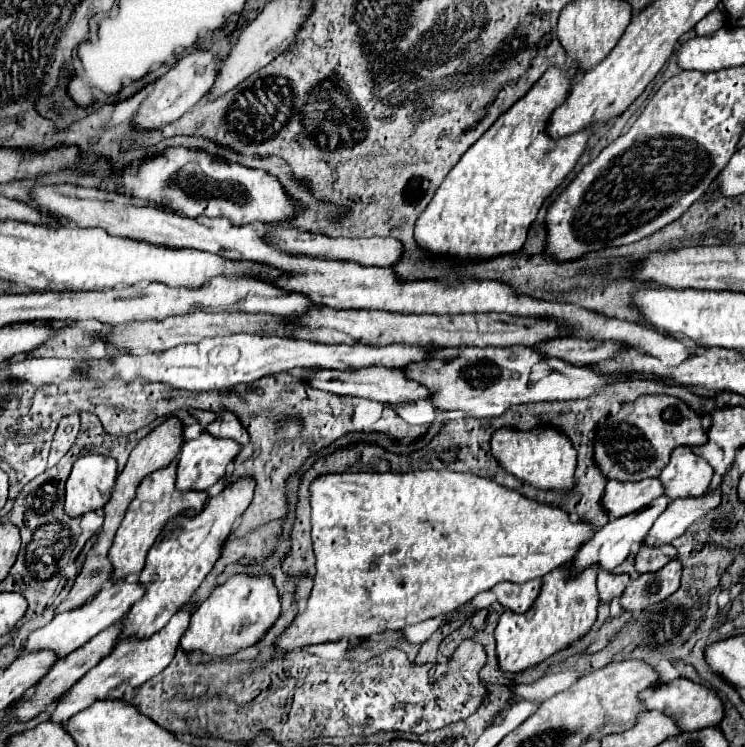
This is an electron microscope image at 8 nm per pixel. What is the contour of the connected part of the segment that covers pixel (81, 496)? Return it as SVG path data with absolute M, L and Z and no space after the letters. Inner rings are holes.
M87 455L73 463L71 475L65 483L65 513L81 517L87 511L103 507L117 479L117 461L107 455Z

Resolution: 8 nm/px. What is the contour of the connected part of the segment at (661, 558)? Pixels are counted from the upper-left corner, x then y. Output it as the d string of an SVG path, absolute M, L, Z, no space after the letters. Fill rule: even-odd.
M661 545L661 547L641 547L639 553L635 555L635 569L637 573L653 573L659 571L661 567L665 567L665 563L669 563L671 559L677 557L677 551L673 545Z

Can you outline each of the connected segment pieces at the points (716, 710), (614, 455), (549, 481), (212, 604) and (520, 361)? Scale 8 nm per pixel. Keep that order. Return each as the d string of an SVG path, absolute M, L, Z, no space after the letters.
M675 679L669 683L663 683L661 687L653 687L641 693L641 701L647 705L649 711L661 711L669 717L673 717L683 731L697 731L701 727L717 727L723 719L723 703L717 697L717 693L709 687L703 687L699 683L693 683L689 679Z
M641 395L637 401L625 403L617 415L607 417L601 427L597 427L593 447L595 463L607 479L641 481L647 477L659 477L675 447L695 447L701 443L707 443L701 417L681 399L669 395Z
M501 427L493 433L491 439L493 457L501 463L503 469L513 473L515 477L523 479L525 483L541 489L569 489L573 487L573 471L577 465L577 451L573 449L571 441L555 431L553 427L537 427L535 431L515 431L511 427Z
M235 575L225 585L213 589L205 603L193 613L189 631L181 637L181 649L185 653L201 651L207 653L209 661L217 661L237 651L259 643L265 633L273 627L281 613L281 597L271 577Z
M449 347L437 351L429 361L411 363L405 373L409 379L417 379L433 391L429 399L433 407L443 411L459 411L473 417L503 415L509 407L529 403L527 401L527 371L539 363L533 355L539 355L533 347Z

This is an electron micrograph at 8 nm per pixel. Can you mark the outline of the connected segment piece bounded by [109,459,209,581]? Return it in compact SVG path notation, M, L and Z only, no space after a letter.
M173 459L161 471L155 471L153 475L149 475L145 481L141 481L141 485L137 489L137 497L131 501L127 515L117 529L117 535L115 535L111 551L109 551L109 559L115 567L113 579L121 581L121 579L135 577L141 573L149 547L153 547L153 543L161 535L161 527L165 527L165 523L169 523L169 519L173 519L173 515L181 515L181 511L185 511L185 515L189 515L189 511L201 511L201 507L205 507L205 499L209 497L207 491L177 491L175 469L177 469L177 459Z

